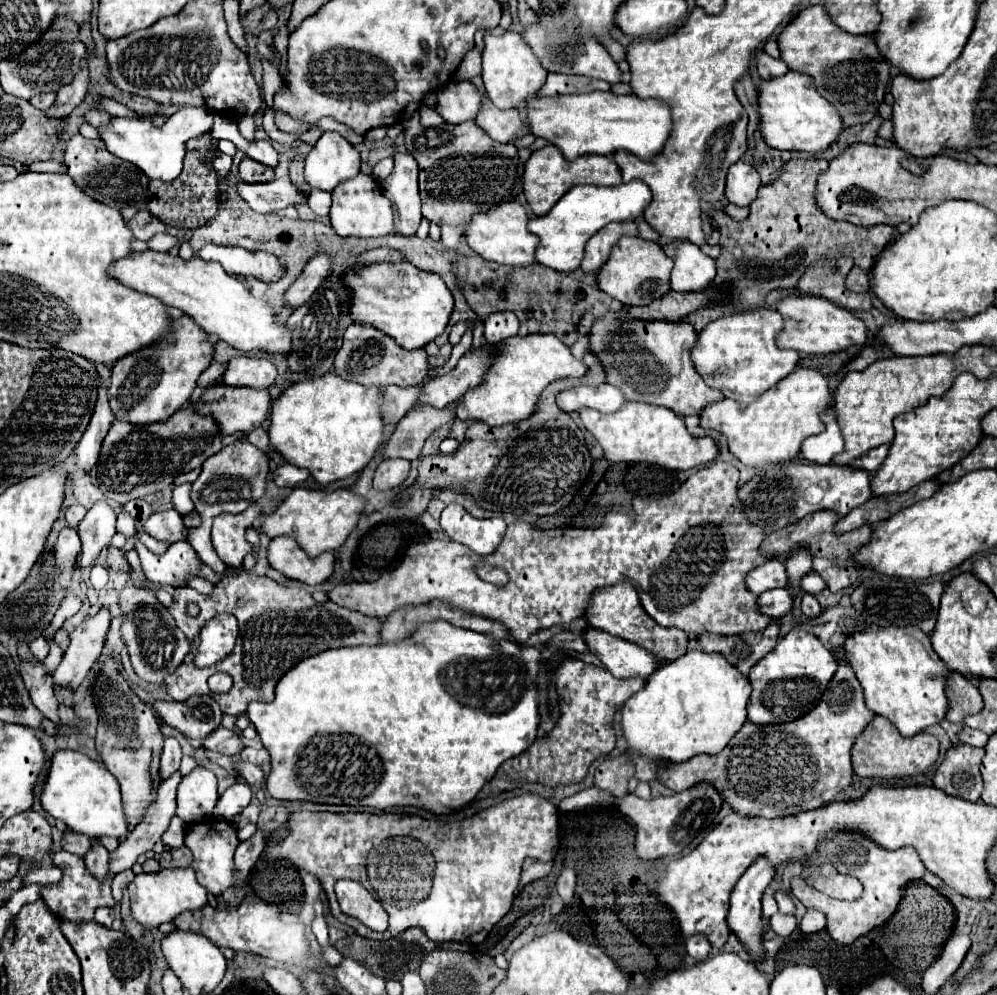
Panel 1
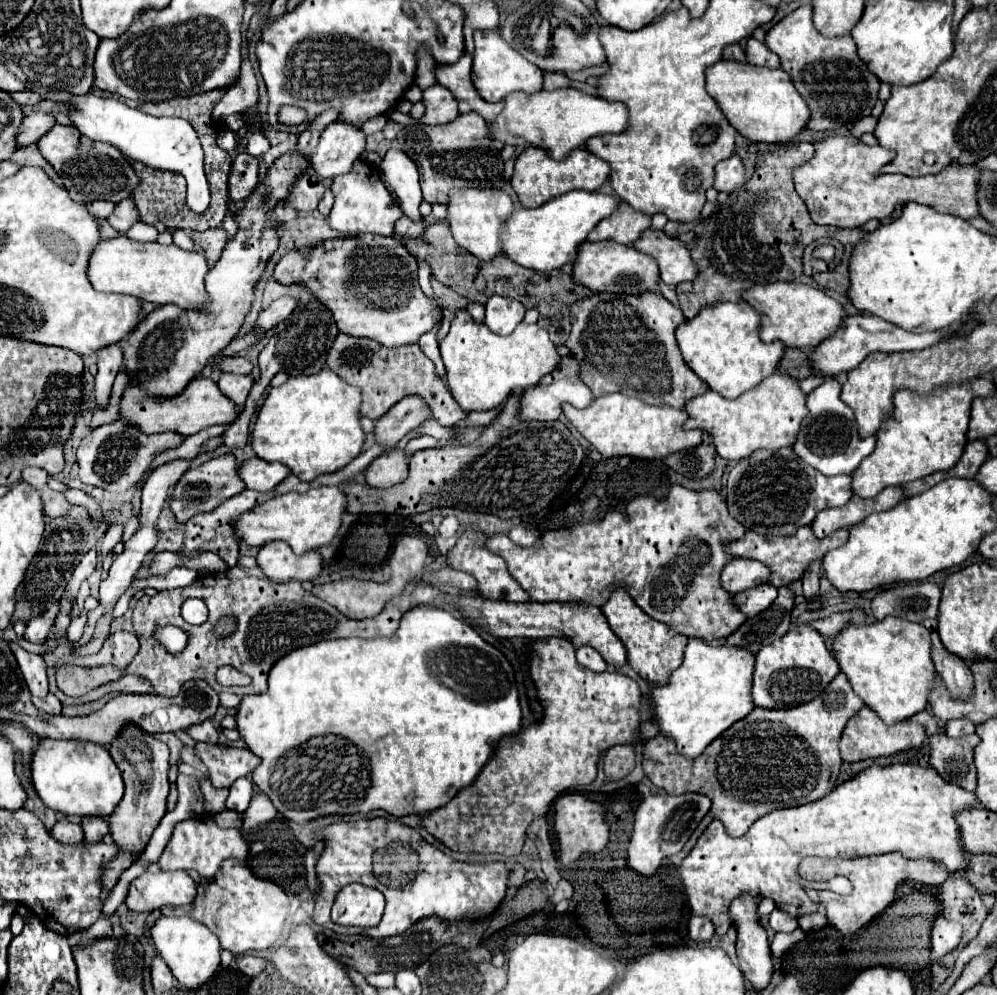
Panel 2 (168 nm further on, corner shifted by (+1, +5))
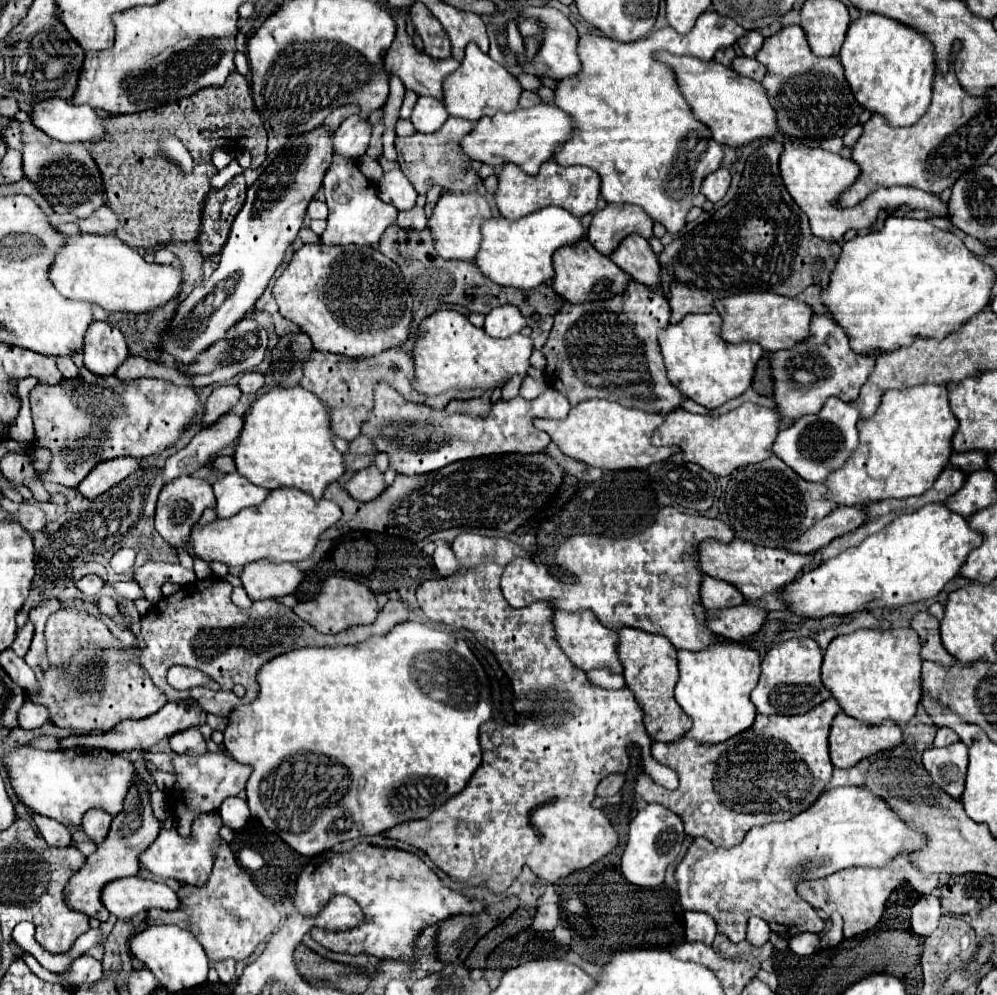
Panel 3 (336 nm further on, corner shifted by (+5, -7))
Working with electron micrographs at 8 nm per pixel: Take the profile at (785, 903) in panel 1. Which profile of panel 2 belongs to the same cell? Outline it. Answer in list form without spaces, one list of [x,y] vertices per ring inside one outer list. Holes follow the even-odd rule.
[[[891,765],[891,767],[867,767],[861,773],[857,773],[853,779],[837,785],[827,797],[783,809],[773,811],[765,815],[763,819],[757,819],[751,829],[739,837],[727,837],[727,831],[719,821],[711,821],[709,827],[703,831],[703,835],[697,839],[691,853],[683,859],[679,873],[681,881],[689,899],[689,905],[693,909],[693,915],[705,915],[711,917],[715,923],[715,933],[725,935],[731,927],[731,921],[725,921],[729,913],[729,905],[733,899],[741,897],[743,893],[751,893],[755,897],[767,897],[773,899],[777,909],[789,913],[791,917],[803,917],[817,911],[817,903],[813,903],[803,887],[803,879],[797,875],[797,865],[803,857],[817,855],[817,857],[869,857],[869,855],[881,855],[881,853],[893,853],[901,851],[903,857],[919,859],[919,857],[931,857],[935,861],[941,861],[947,865],[947,869],[953,873],[957,869],[965,867],[965,853],[959,845],[959,831],[957,823],[953,819],[953,813],[961,807],[979,807],[975,793],[967,793],[965,789],[959,789],[957,785],[951,785],[943,781],[933,767],[919,767],[919,765]]]

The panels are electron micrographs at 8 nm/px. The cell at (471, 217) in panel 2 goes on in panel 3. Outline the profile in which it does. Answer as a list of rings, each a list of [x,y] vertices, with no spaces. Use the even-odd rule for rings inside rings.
[[[443,193],[437,201],[427,227],[433,231],[437,241],[437,251],[443,259],[453,261],[475,261],[481,247],[481,223],[491,219],[491,207],[487,199],[479,193]]]

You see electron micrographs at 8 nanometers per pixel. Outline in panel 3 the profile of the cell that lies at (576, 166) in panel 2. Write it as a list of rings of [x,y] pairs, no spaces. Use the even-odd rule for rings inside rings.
[[[547,161],[541,167],[539,175],[527,175],[521,173],[519,165],[507,163],[503,171],[497,175],[499,177],[499,187],[495,193],[497,207],[505,219],[521,219],[533,211],[539,211],[549,205],[563,207],[571,211],[575,217],[583,217],[585,213],[595,211],[597,199],[599,199],[599,189],[601,181],[599,175],[587,167],[561,167],[555,161]]]

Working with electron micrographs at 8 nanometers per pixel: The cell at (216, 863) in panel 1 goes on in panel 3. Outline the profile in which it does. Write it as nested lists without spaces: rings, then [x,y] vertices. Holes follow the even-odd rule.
[[[205,813],[193,821],[189,837],[181,837],[177,829],[161,827],[159,837],[151,843],[147,851],[143,851],[139,861],[143,867],[147,867],[157,877],[177,879],[179,883],[187,883],[187,885],[205,885],[213,869],[217,841],[221,841],[221,835],[219,835],[221,825],[223,823],[221,823],[219,813]]]

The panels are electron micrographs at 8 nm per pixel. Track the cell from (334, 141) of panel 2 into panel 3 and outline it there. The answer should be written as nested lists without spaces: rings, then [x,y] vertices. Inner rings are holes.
[[[357,115],[347,117],[341,127],[333,133],[333,153],[341,155],[345,159],[357,161],[361,155],[365,155],[369,147],[371,129],[367,121],[359,121]]]

